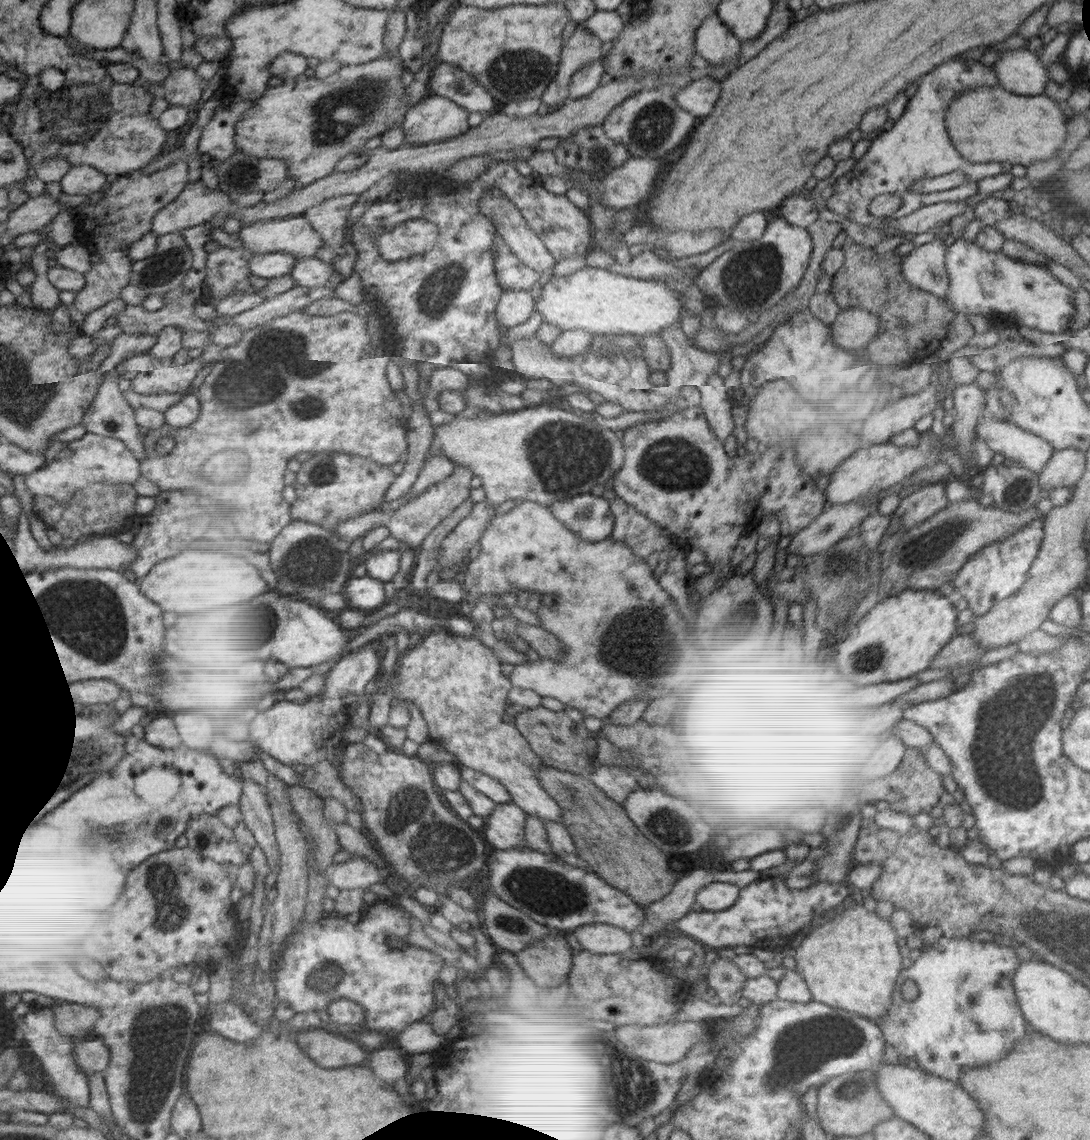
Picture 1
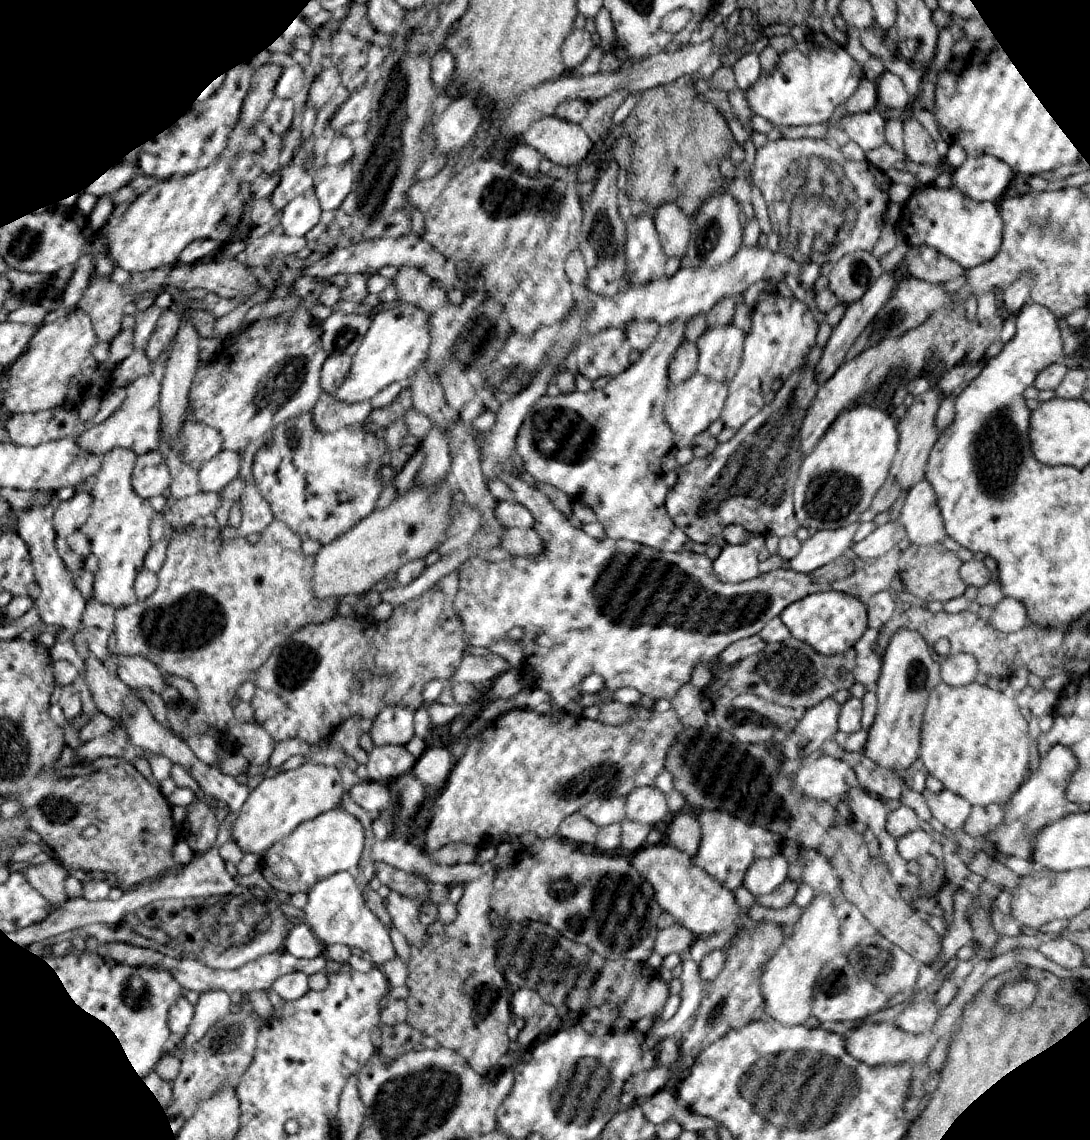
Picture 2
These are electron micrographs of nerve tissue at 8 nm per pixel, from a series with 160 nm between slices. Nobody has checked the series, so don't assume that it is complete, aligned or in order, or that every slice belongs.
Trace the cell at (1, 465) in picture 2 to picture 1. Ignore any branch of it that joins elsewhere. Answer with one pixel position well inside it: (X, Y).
(93, 121)

